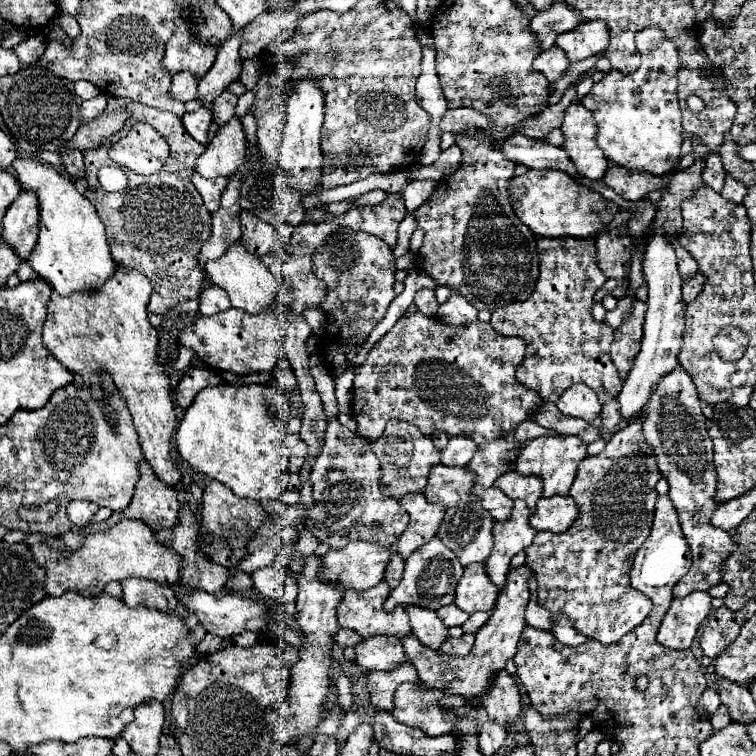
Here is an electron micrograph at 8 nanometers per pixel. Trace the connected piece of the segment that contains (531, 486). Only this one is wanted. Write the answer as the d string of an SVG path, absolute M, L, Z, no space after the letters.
M505 472L495 480L495 486L511 500L525 500L529 510L535 512L535 504L541 498L543 484L537 476L519 476L517 472Z

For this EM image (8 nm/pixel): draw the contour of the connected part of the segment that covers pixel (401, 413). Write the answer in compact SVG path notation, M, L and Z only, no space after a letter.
M415 312L411 316L401 316L395 326L369 350L365 362L361 362L359 366L355 366L355 380L353 380L353 416L357 420L357 434L369 442L377 440L383 430L385 430L385 424L391 420L391 418L397 418L397 420L405 420L413 426L417 426L425 436L433 434L433 432L445 432L447 436L467 436L471 440L475 440L477 444L481 442L491 442L491 440L497 440L503 432L509 432L515 424L521 424L523 420L531 418L531 412L535 412L535 408L539 406L539 402L543 402L535 392L531 392L529 388L523 388L523 384L517 382L515 378L515 370L517 366L523 362L523 356L525 356L525 342L521 338L509 338L509 336L503 336L499 332L493 330L493 326L489 322L473 322L469 326L449 326L449 324L443 324L439 322L437 318L427 318L423 316L421 312Z

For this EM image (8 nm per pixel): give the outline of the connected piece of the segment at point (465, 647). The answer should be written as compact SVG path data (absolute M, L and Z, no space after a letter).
M463 634L461 638L449 638L447 644L443 644L441 652L451 656L466 656L475 642L475 636L473 634Z

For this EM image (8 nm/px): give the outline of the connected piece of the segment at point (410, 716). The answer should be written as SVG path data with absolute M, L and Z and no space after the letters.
M403 684L399 692L395 692L395 708L393 716L397 722L419 728L427 736L441 736L451 732L451 722L445 720L443 708L439 708L439 692L431 692L429 688L415 688L415 684Z

